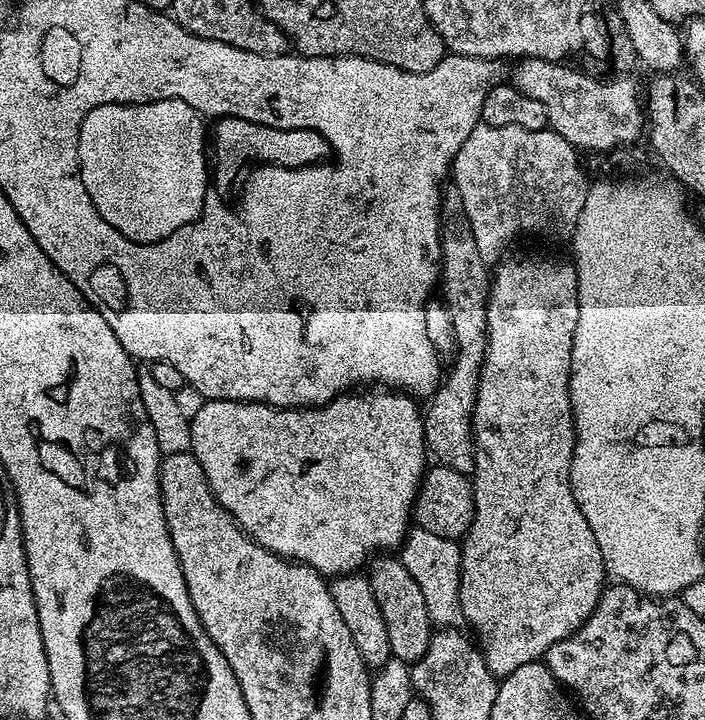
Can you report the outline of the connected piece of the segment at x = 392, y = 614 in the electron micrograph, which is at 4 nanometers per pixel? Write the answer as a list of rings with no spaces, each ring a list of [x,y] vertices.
[[[388,554],[377,559],[371,568],[372,572],[369,571],[367,577],[374,590],[374,598],[378,598],[378,610],[382,610],[382,619],[386,621],[390,650],[395,659],[411,666],[422,658],[422,654],[426,654],[432,641],[434,625],[430,610],[426,610],[426,598],[422,598],[422,589],[418,587],[418,582],[414,582],[410,570],[406,570],[406,566],[395,555]]]

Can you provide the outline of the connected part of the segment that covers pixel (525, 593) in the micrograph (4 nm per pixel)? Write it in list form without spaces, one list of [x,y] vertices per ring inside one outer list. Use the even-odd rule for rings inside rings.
[[[524,256],[521,260],[501,259],[495,265],[494,275],[488,290],[488,350],[484,368],[480,372],[480,385],[476,395],[476,413],[472,416],[472,439],[476,445],[476,467],[471,473],[474,490],[474,522],[462,541],[460,550],[460,605],[464,624],[476,631],[475,639],[484,653],[486,666],[492,675],[503,678],[518,670],[518,666],[535,664],[544,653],[554,646],[556,640],[565,640],[574,634],[590,618],[598,606],[600,596],[606,587],[606,569],[602,550],[594,542],[594,530],[582,514],[570,486],[570,462],[576,445],[576,423],[572,417],[572,403],[568,379],[570,378],[570,354],[574,346],[574,334],[578,326],[578,278],[575,263],[564,260],[547,260],[544,256]]]

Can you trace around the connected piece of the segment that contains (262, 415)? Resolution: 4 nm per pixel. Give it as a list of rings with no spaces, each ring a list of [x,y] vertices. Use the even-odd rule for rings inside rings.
[[[360,390],[355,394],[337,396],[330,403],[318,408],[272,408],[268,404],[247,404],[244,400],[205,400],[191,421],[190,451],[198,458],[198,466],[202,466],[202,474],[206,474],[206,482],[214,498],[239,522],[240,529],[255,544],[261,544],[266,550],[283,556],[285,560],[309,564],[325,578],[356,574],[363,569],[360,567],[364,563],[367,565],[377,554],[399,549],[413,523],[412,507],[416,504],[416,495],[426,471],[424,417],[421,405],[416,404],[419,403],[403,390]]]

